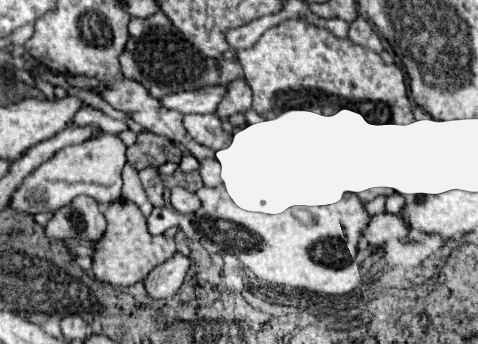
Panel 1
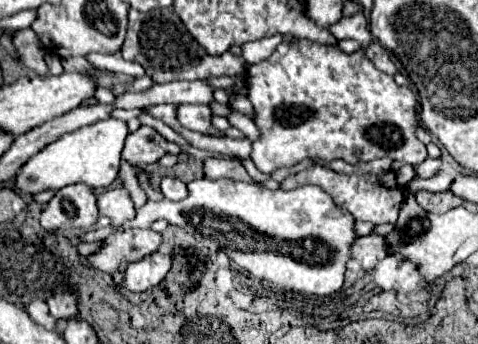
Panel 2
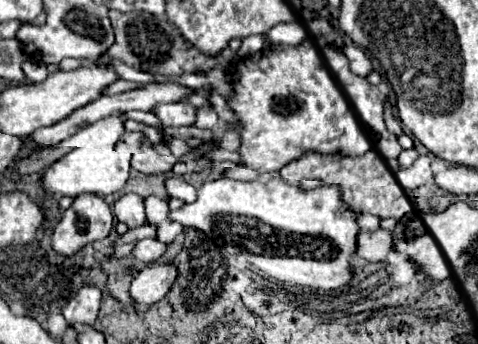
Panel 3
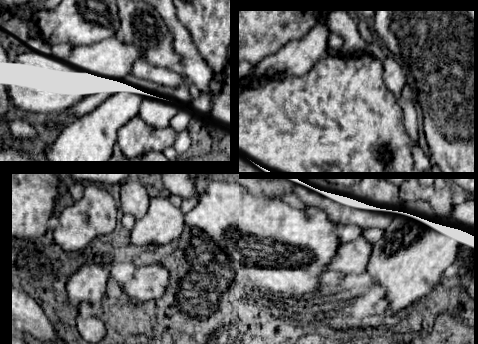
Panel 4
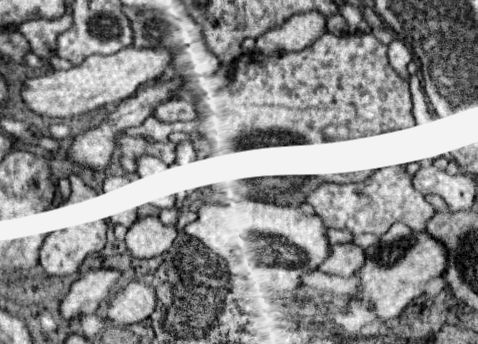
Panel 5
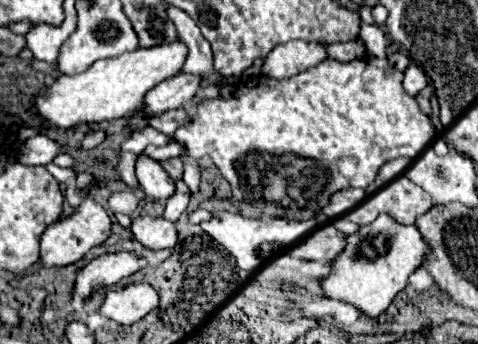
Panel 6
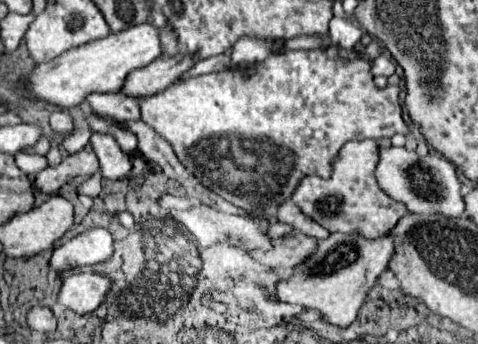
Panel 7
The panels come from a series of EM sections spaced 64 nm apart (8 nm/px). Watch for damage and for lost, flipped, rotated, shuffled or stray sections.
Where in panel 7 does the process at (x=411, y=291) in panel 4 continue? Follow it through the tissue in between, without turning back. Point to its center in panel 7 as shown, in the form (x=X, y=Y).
(x=334, y=280)

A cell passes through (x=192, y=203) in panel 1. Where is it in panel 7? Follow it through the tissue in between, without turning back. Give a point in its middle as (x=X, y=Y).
(x=113, y=162)

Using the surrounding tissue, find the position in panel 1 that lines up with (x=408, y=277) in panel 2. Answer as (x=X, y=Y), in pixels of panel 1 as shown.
(x=412, y=256)

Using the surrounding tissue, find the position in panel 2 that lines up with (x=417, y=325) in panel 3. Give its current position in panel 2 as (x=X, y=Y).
(x=393, y=337)

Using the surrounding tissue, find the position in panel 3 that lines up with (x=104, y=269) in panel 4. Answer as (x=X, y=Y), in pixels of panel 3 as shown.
(x=103, y=279)

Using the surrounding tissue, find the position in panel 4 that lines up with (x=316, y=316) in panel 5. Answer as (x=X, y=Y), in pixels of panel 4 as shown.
(x=314, y=314)

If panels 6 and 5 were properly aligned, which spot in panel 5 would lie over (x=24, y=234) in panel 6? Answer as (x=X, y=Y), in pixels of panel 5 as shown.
(x=25, y=245)

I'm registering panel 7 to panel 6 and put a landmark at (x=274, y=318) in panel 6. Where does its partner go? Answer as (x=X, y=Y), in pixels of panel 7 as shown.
(x=251, y=320)

